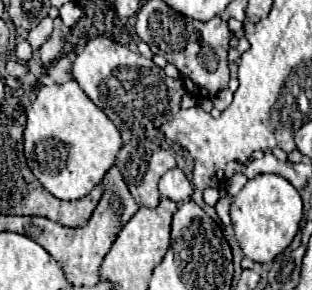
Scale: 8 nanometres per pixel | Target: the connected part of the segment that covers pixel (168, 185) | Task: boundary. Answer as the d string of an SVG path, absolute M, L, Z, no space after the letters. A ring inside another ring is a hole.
M172 168L160 178L160 194L174 202L190 200L192 192L194 192L194 186L180 168Z

